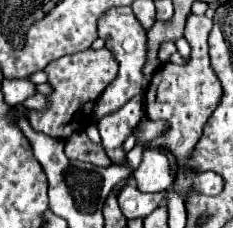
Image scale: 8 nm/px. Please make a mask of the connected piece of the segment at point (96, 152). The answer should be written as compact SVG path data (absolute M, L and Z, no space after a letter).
M84 130L74 132L66 142L66 156L72 160L84 160L84 162L92 162L96 166L108 166L112 164L102 148L102 144L92 144L86 136Z

